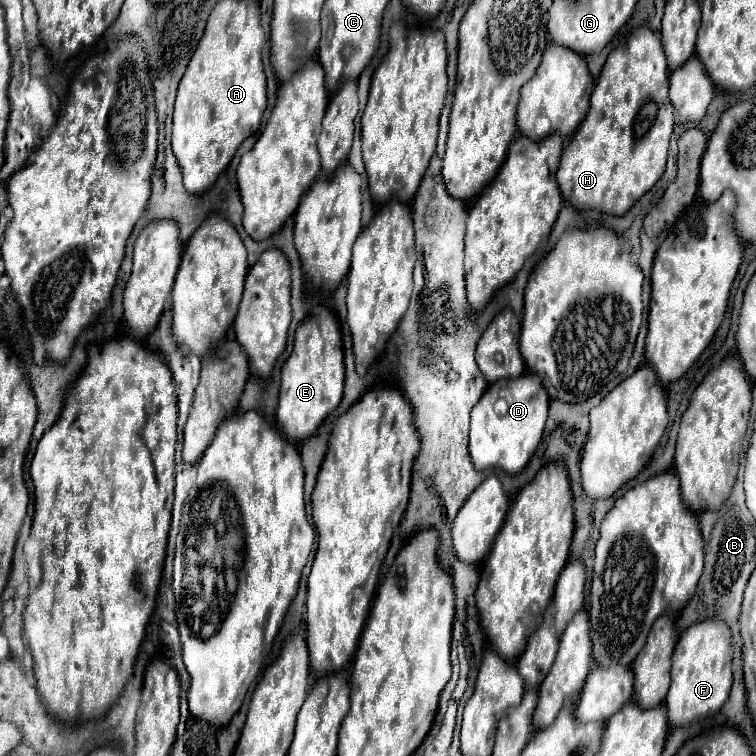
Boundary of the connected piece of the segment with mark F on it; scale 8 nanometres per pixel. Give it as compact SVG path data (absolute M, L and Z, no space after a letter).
M709 618L689 626L673 652L673 672L671 672L671 688L667 692L665 708L669 712L669 724L673 728L687 726L693 720L705 718L709 714L719 712L725 704L731 682L733 682L733 644L731 630L721 618Z

